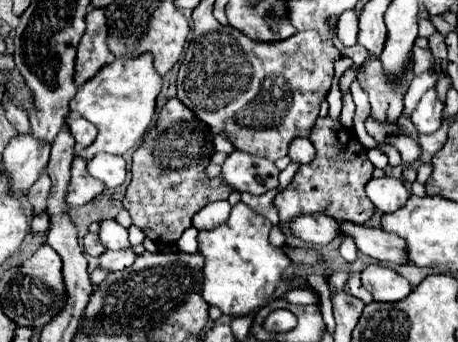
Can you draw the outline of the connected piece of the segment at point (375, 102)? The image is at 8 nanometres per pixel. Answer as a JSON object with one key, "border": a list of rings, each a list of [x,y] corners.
{"border":[[[379,59],[367,61],[357,71],[357,83],[369,97],[371,117],[375,117],[377,121],[395,123],[403,111],[403,97],[409,89],[411,79],[413,79],[413,65],[409,65],[409,77],[405,77],[401,85],[389,85],[389,81],[385,81],[381,61]]]}

